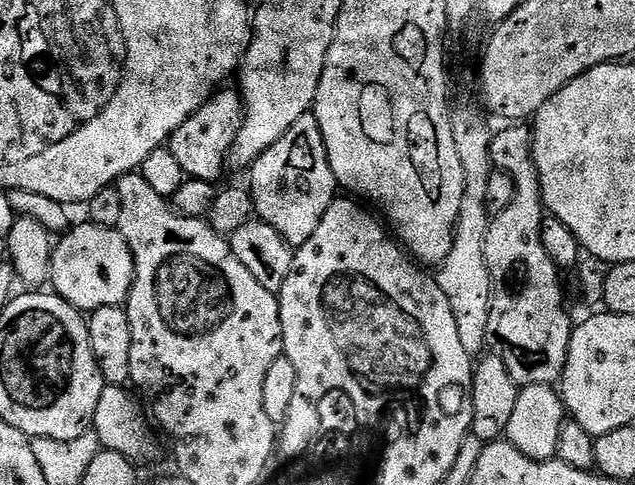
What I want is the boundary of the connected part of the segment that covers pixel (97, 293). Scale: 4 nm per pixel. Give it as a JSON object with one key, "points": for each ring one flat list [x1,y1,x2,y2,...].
{"points":[[75,223,55,243,49,283,57,295,83,314,95,312,100,306,125,305,134,281,134,259,128,242,117,228,85,223]]}

